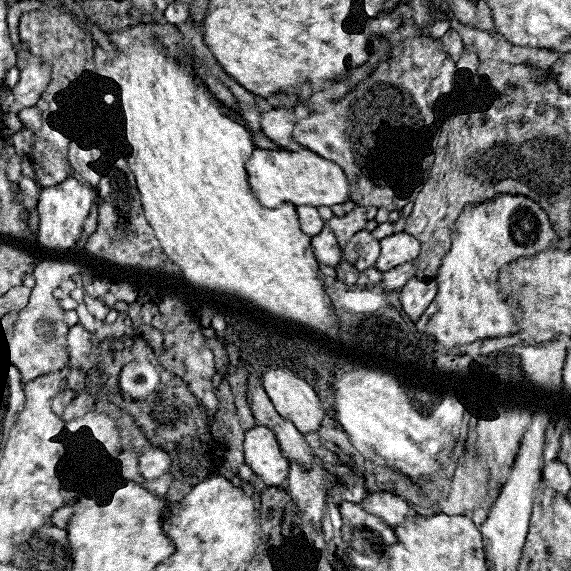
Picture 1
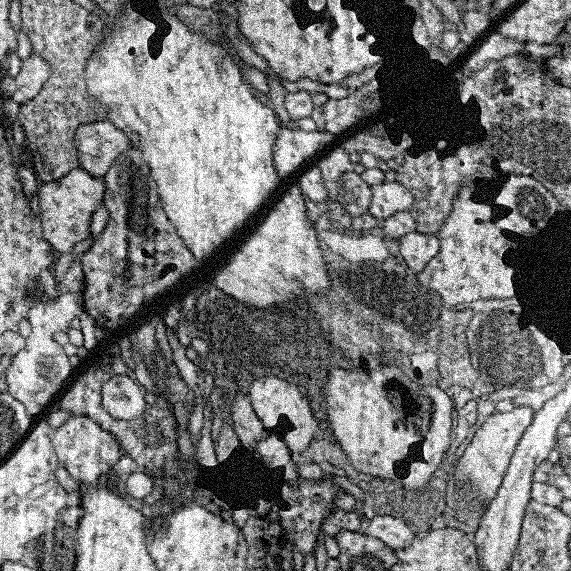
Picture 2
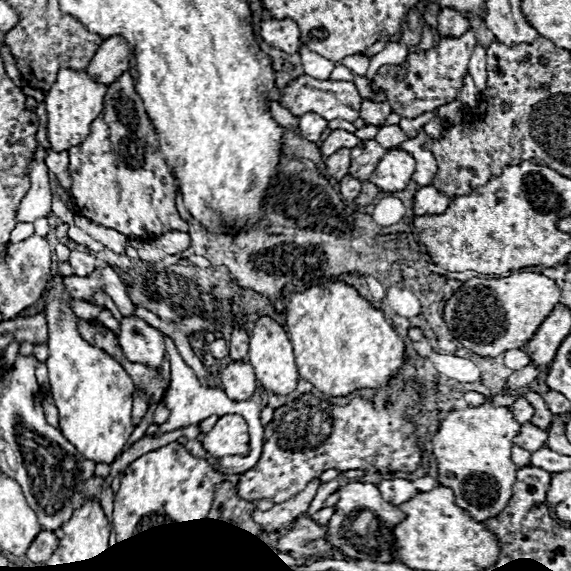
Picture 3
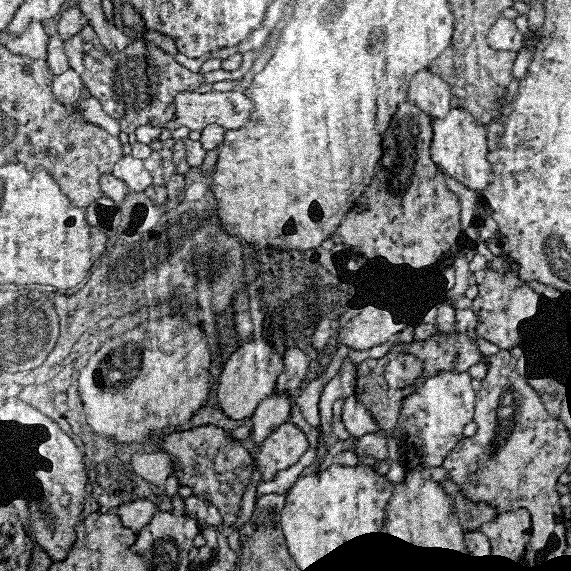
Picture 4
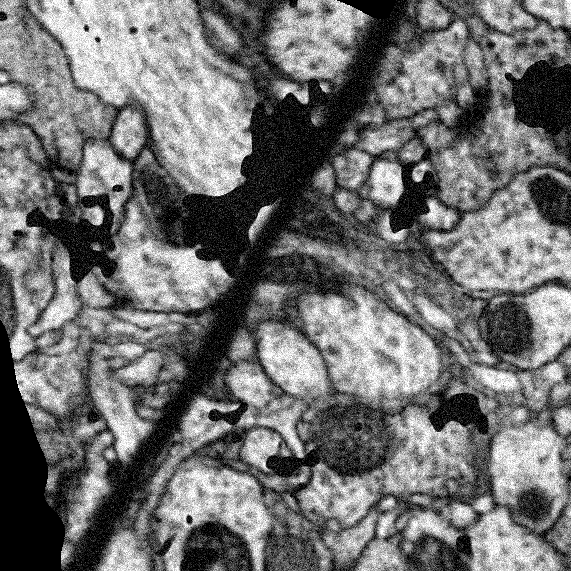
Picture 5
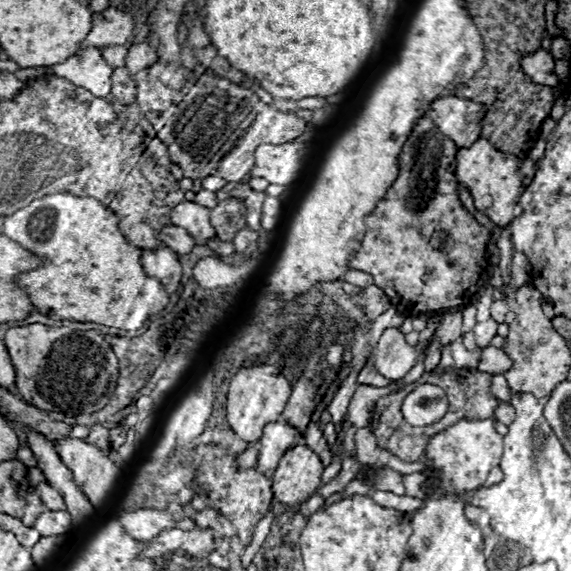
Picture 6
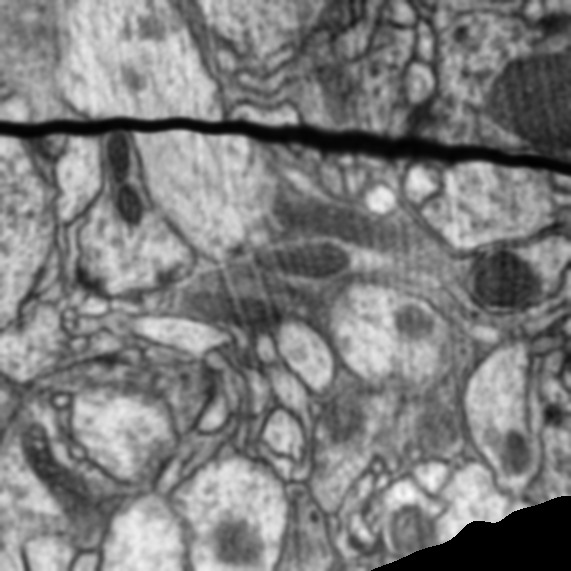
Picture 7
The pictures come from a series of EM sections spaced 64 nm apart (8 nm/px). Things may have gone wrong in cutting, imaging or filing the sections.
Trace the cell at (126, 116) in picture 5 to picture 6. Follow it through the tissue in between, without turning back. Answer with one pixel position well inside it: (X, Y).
(449, 114)

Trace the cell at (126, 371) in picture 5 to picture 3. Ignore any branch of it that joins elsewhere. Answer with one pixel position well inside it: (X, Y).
(80, 289)

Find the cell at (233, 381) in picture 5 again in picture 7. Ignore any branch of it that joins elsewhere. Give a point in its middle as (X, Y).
(287, 389)

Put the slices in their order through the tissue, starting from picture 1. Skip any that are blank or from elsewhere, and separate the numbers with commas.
1, 2, 6, 4, 7, 3, 5

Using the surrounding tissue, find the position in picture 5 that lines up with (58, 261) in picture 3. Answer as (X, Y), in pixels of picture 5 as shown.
(98, 359)

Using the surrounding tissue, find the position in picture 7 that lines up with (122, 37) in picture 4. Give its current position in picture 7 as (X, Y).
(345, 36)

